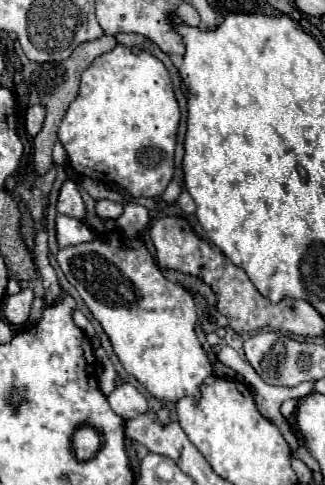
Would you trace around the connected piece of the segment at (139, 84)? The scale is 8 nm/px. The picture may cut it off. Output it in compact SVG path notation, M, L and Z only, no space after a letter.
M119 44L81 74L79 94L57 134L81 176L113 182L133 198L161 196L173 178L179 122L179 104L163 62L145 50L131 52Z

